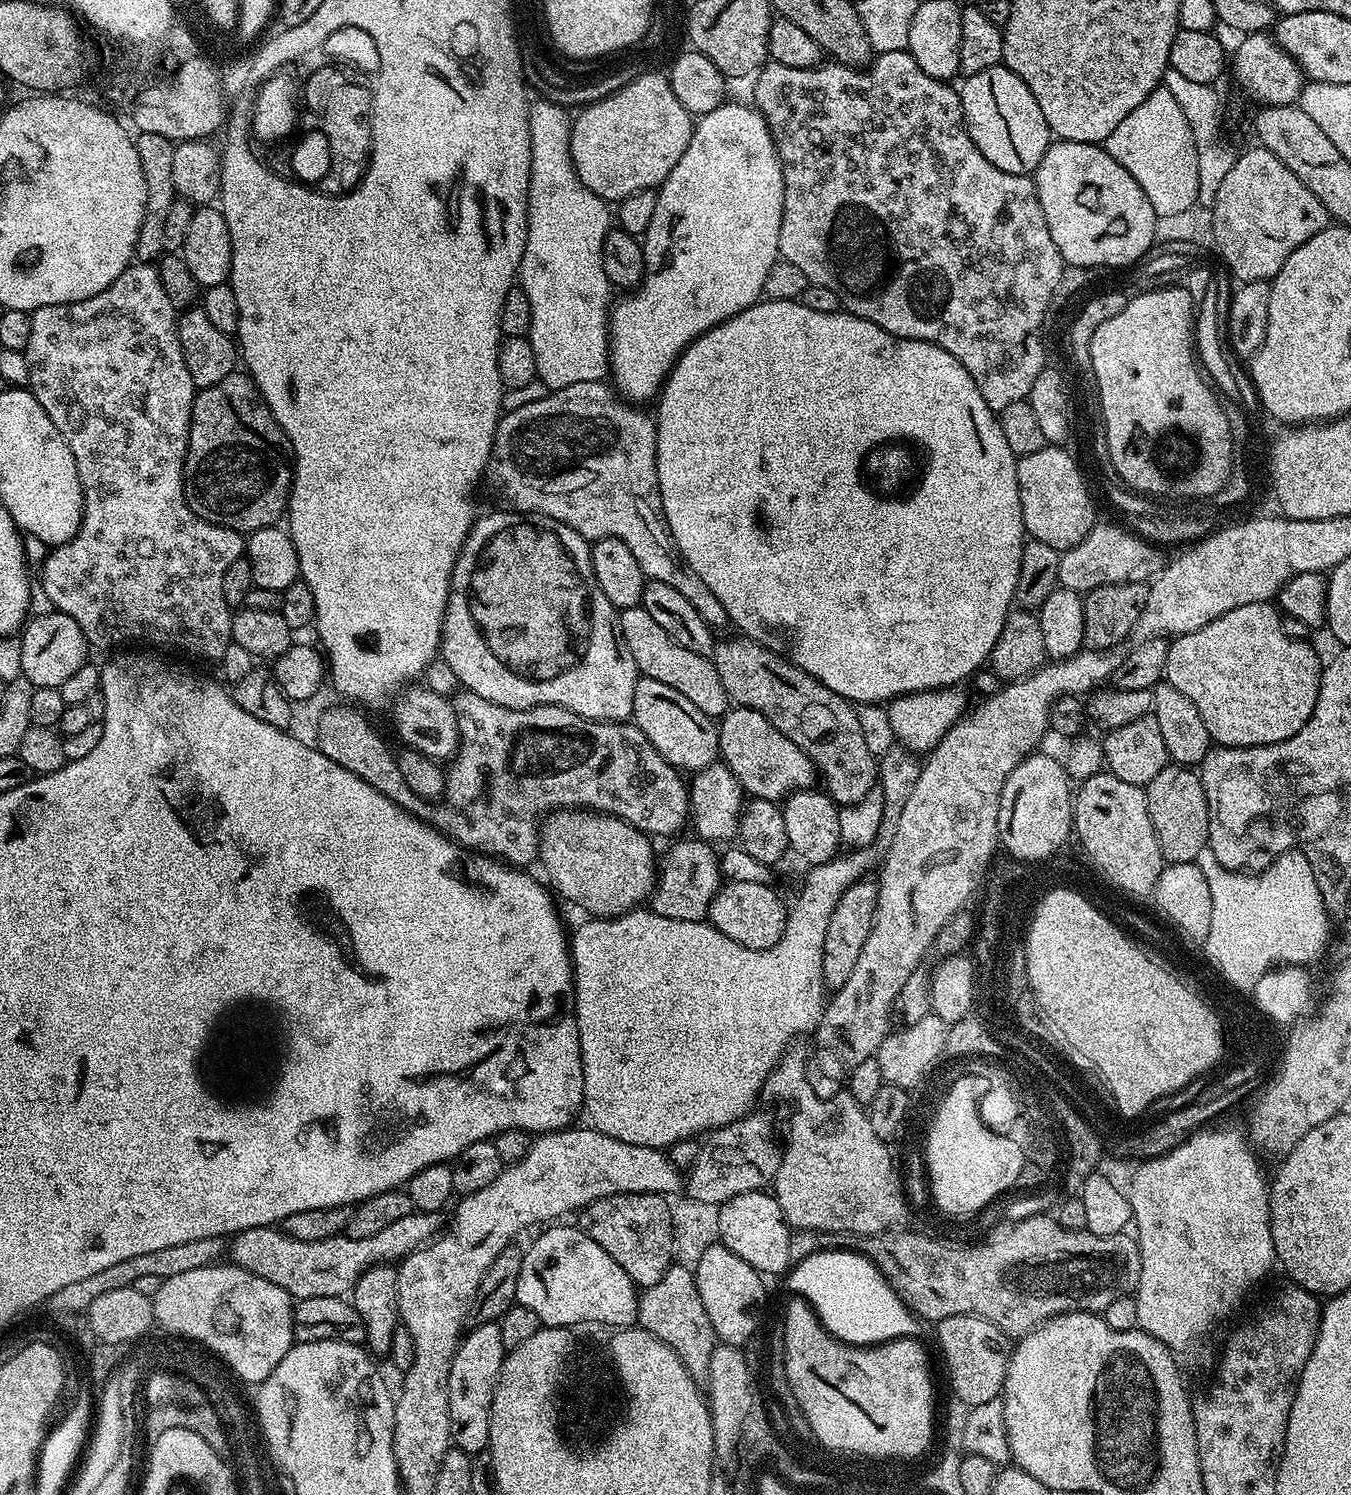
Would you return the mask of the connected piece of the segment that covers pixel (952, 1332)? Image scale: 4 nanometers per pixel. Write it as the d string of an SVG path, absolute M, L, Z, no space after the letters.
M958 1314L935 1325L936 1340L940 1343L940 1352L944 1355L944 1364L948 1367L948 1380L952 1383L952 1392L966 1404L969 1409L990 1402L991 1399L999 1397L1004 1390L1004 1379L1008 1369L1008 1358L1010 1355L1010 1338L998 1326L986 1322L986 1318Z

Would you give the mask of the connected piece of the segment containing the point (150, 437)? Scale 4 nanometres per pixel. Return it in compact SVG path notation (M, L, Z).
M133 262L128 269L106 290L102 290L94 298L86 298L73 304L55 304L42 306L31 313L30 342L26 355L30 362L30 378L27 387L32 397L50 414L50 422L58 426L62 438L70 446L70 454L74 454L74 462L78 466L78 478L84 495L84 517L80 520L80 528L64 544L57 544L43 560L42 587L55 611L70 614L78 626L82 626L82 634L88 639L89 645L96 648L112 648L115 644L124 644L127 640L157 640L160 644L177 644L185 648L192 656L201 656L204 660L220 662L226 648L232 643L233 609L229 608L226 598L222 598L222 574L226 574L226 566L230 562L241 559L246 552L246 540L233 528L222 524L214 524L203 520L194 510L190 510L188 499L184 493L184 456L188 453L188 431L192 421L192 402L196 399L197 387L192 383L190 370L186 370L186 358L182 354L182 346L178 338L178 309L170 302L166 290L162 290L160 269L152 262Z

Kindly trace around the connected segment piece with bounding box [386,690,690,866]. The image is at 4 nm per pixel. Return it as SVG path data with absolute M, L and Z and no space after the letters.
M467 690L461 691L455 697L454 707L458 730L460 731L460 747L454 759L446 768L446 783L442 802L429 802L418 798L414 794L414 790L410 790L410 786L406 786L404 781L399 778L393 778L386 785L386 791L391 800L398 806L402 806L412 816L416 816L424 821L425 824L430 824L439 832L443 832L448 839L455 840L461 848L469 852L483 852L485 856L493 857L509 866L528 866L524 864L530 863L531 860L533 863L538 856L538 848L534 843L534 825L541 818L547 816L549 812L557 810L591 810L593 812L611 814L620 820L625 820L627 824L633 824L638 831L652 838L672 835L672 837L675 837L677 834L680 834L675 834L675 832L682 831L689 823L690 792L686 787L685 781L684 784L680 781L681 773L673 768L671 764L667 764L662 758L662 754L658 754L658 750L654 750L654 746L648 741L646 734L642 734L642 730L636 727L635 723L604 724L600 720L582 718L562 706L550 706L549 704L546 706L534 706L533 708L507 708L506 706L498 706L486 698L478 698L478 694Z

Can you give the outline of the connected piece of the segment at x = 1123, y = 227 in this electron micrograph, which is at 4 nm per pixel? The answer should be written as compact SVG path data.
M1056 140L1048 145L1042 162L1035 170L1034 179L1038 190L1038 202L1042 202L1042 214L1046 214L1046 226L1050 226L1050 238L1054 238L1054 246L1058 246L1065 265L1071 267L1100 267L1103 270L1109 270L1109 268L1120 268L1123 264L1132 264L1135 260L1137 262L1143 261L1149 255L1148 247L1153 247L1154 244L1154 230L1157 219L1154 206L1150 204L1149 198L1143 193L1142 187L1134 180L1133 175L1121 163L1116 162L1104 146L1087 144L1086 142Z

